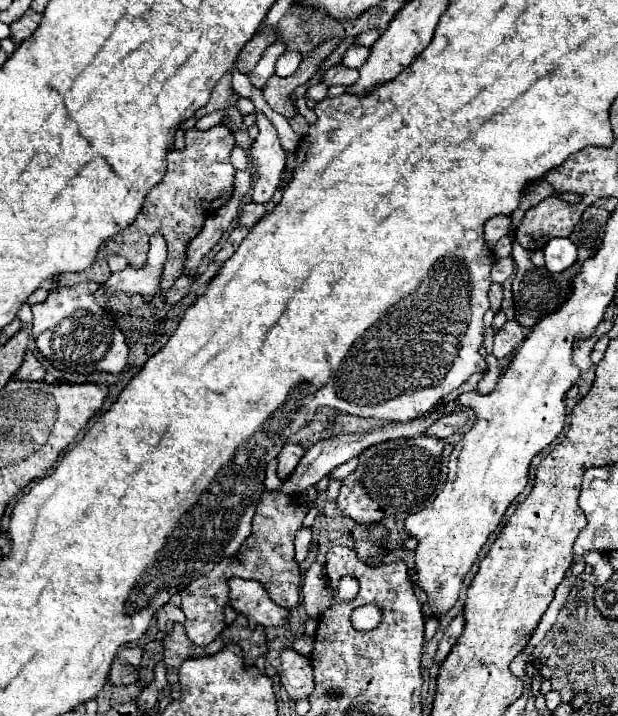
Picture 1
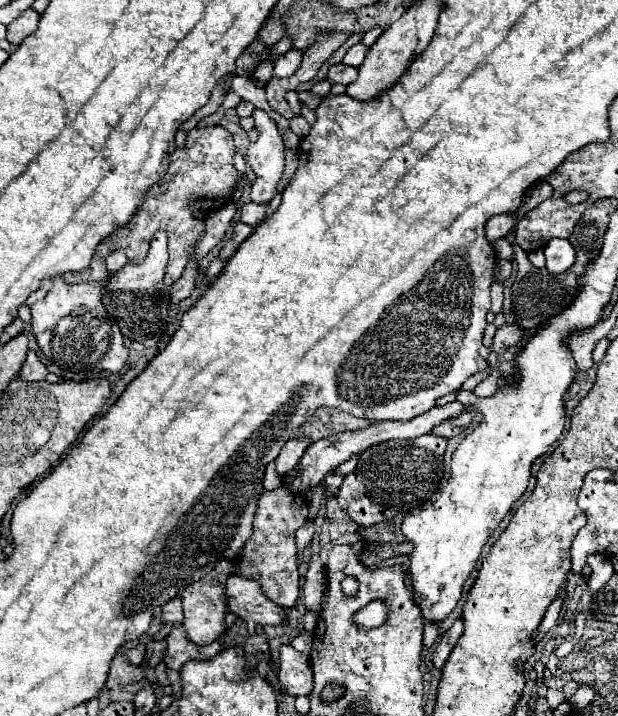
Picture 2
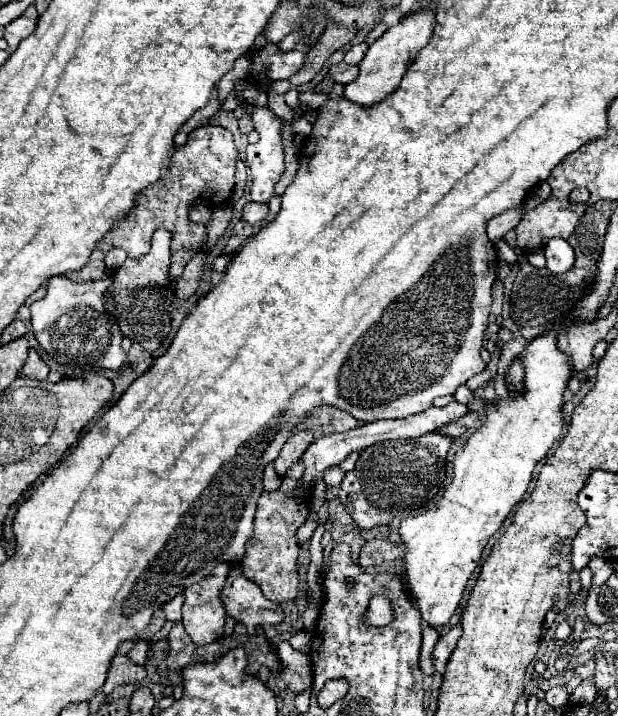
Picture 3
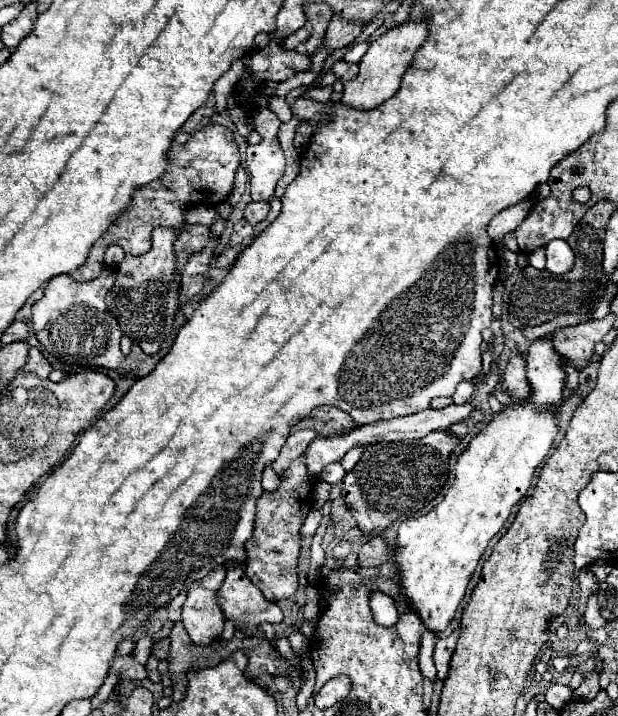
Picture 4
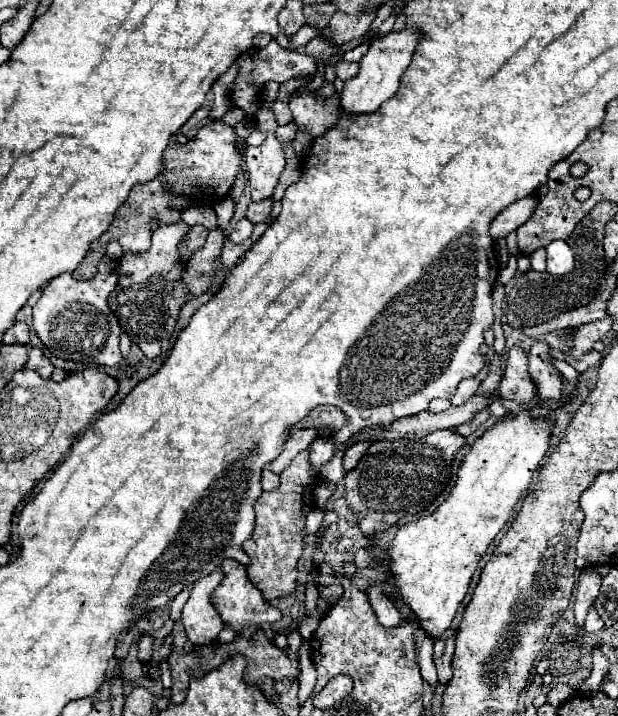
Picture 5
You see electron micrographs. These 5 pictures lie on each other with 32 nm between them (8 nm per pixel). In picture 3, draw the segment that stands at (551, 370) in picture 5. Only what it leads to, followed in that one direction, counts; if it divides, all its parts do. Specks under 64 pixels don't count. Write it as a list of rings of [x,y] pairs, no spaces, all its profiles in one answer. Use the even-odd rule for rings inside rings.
[[[558,324],[556,328],[534,338],[526,348],[526,352],[520,356],[526,370],[524,394],[514,398],[510,396],[496,404],[486,403],[486,421],[458,450],[454,458],[454,480],[446,488],[442,500],[426,514],[420,514],[416,518],[406,518],[400,524],[400,540],[406,550],[406,554],[402,556],[404,586],[410,598],[416,600],[422,618],[432,628],[442,628],[448,624],[450,616],[454,614],[454,610],[458,608],[464,596],[464,588],[470,574],[478,566],[484,546],[494,536],[494,532],[502,526],[502,522],[508,518],[514,504],[522,500],[532,480],[534,466],[548,454],[548,450],[552,448],[552,444],[558,440],[562,432],[562,404],[564,404],[562,394],[572,374],[572,358],[564,356],[556,346],[556,336],[558,330],[562,328],[564,326]]]

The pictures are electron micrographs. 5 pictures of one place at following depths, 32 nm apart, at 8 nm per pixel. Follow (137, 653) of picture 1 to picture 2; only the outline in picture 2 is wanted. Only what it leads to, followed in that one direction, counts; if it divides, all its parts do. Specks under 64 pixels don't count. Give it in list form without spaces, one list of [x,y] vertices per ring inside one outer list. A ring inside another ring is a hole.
[[[136,644],[134,648],[130,648],[130,650],[122,650],[120,654],[124,654],[132,664],[142,664],[142,660],[144,660],[144,652],[146,652],[146,646],[144,646],[144,644]]]

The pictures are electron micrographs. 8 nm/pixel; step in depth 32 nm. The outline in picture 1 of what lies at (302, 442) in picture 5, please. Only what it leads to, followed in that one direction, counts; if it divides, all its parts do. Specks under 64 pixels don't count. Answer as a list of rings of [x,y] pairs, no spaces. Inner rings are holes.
[[[294,442],[284,444],[284,448],[282,448],[280,456],[278,456],[278,478],[286,480],[294,472],[294,468],[300,462],[302,456],[304,456],[302,444],[294,444]]]

